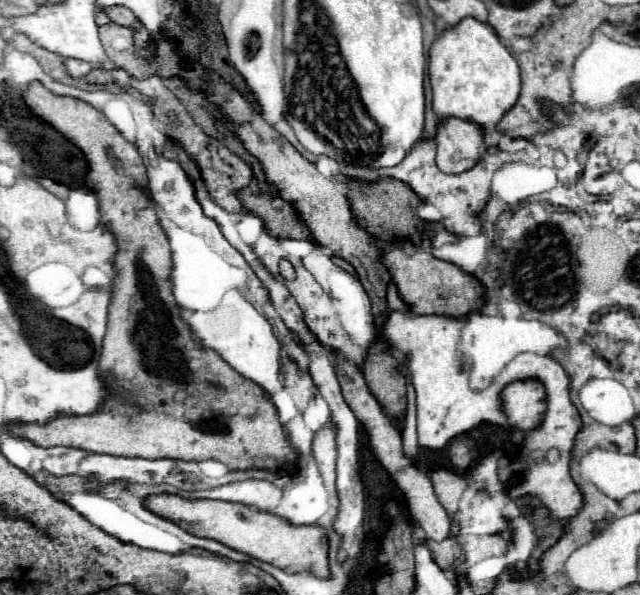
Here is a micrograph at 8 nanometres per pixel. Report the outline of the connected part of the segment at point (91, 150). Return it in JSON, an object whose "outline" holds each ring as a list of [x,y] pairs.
{"outline":[[[34,80],[22,94],[24,102],[40,116],[44,118],[46,122],[50,122],[58,132],[62,132],[66,138],[70,138],[70,142],[74,142],[88,158],[90,162],[90,172],[88,172],[88,182],[94,186],[96,194],[98,194],[98,200],[100,200],[100,210],[102,210],[102,218],[104,222],[108,222],[110,230],[114,232],[116,240],[118,240],[118,254],[116,254],[116,260],[114,260],[114,266],[116,266],[116,290],[112,294],[112,304],[110,304],[110,312],[108,312],[108,330],[106,330],[106,336],[104,336],[104,346],[102,346],[102,356],[100,356],[100,374],[106,378],[106,380],[112,380],[114,386],[120,390],[118,394],[130,394],[134,396],[134,400],[140,404],[142,408],[142,414],[146,416],[142,422],[122,422],[120,418],[120,410],[104,410],[100,414],[90,414],[90,416],[72,416],[72,418],[58,418],[46,426],[24,426],[24,436],[28,440],[32,440],[34,444],[38,446],[76,446],[76,448],[82,448],[82,450],[92,450],[92,452],[100,452],[100,454],[116,454],[116,456],[140,456],[140,458],[174,458],[174,460],[194,460],[194,462],[202,462],[202,460],[218,460],[222,464],[228,466],[230,472],[238,472],[238,470],[268,470],[272,474],[296,474],[298,470],[298,454],[296,450],[290,446],[288,442],[288,436],[280,424],[280,418],[278,418],[278,410],[274,408],[274,404],[266,398],[264,390],[252,382],[248,382],[246,378],[240,378],[240,374],[236,374],[236,370],[232,370],[214,350],[208,350],[200,340],[194,338],[190,326],[184,322],[182,314],[180,314],[180,306],[172,294],[172,284],[170,284],[170,272],[172,272],[172,250],[170,250],[170,244],[168,244],[168,238],[156,218],[156,212],[152,206],[152,202],[148,198],[142,196],[142,188],[146,184],[146,168],[142,164],[142,156],[138,152],[138,148],[128,142],[116,128],[114,124],[100,112],[96,110],[94,106],[90,106],[88,102],[84,100],[78,100],[78,98],[72,98],[72,96],[56,96],[52,94],[42,82]]]}

